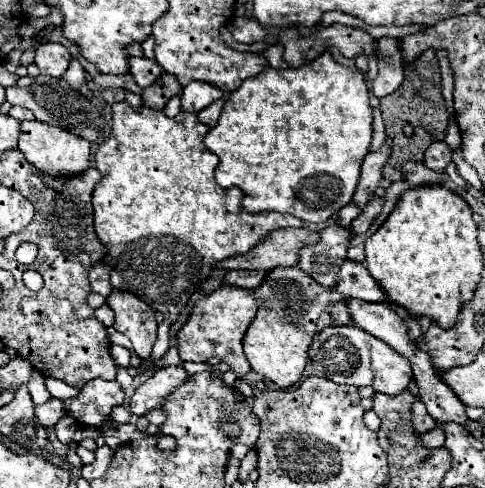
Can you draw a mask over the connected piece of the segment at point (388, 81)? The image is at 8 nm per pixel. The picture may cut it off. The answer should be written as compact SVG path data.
M388 36L380 38L378 48L382 58L378 60L378 76L372 82L372 94L376 98L384 98L396 92L396 88L400 88L404 80L404 68L400 62L398 42L394 38L388 38Z

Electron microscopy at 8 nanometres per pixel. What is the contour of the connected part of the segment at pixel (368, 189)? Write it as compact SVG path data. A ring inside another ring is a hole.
M386 138L386 142L382 144L380 150L368 152L368 154L364 156L360 182L358 182L354 200L352 200L352 202L358 204L360 208L366 206L366 202L368 202L370 196L372 196L372 192L378 188L378 184L380 184L380 180L382 180L382 168L384 168L384 164L388 162L390 154L392 154L392 140Z

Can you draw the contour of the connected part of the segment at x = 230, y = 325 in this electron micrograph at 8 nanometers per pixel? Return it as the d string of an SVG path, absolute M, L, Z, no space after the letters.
M238 286L218 288L216 292L202 298L194 306L188 322L178 332L180 358L190 362L204 362L210 356L220 356L224 362L230 364L230 370L236 372L238 378L244 378L250 370L250 364L242 350L242 338L248 326L252 324L252 320L256 318L256 312L258 312L258 300L254 296L254 290L246 290Z

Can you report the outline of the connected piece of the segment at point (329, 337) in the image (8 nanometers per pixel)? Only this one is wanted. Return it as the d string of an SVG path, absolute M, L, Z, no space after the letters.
M354 324L324 328L314 336L308 354L314 368L336 384L370 386L380 394L398 396L412 382L410 362L404 356L400 356L396 350L392 350L386 342L374 338L372 334L360 330Z

